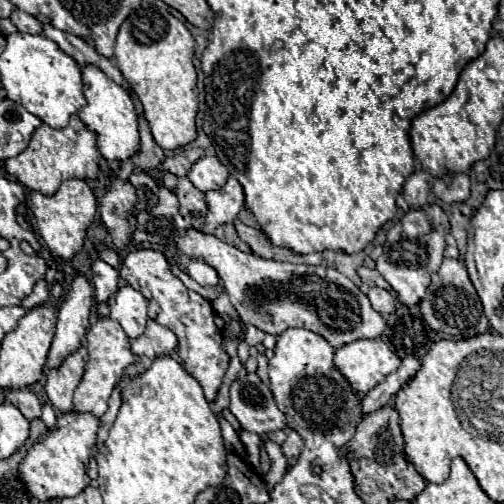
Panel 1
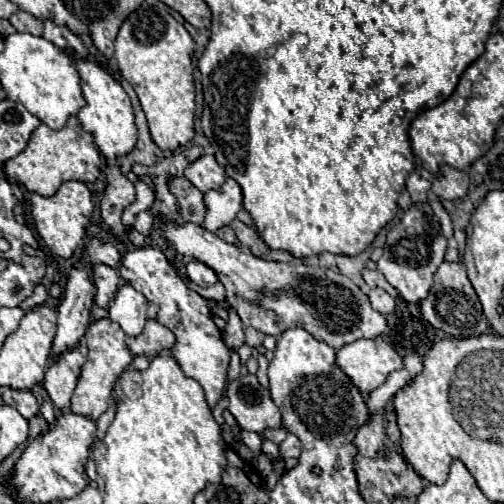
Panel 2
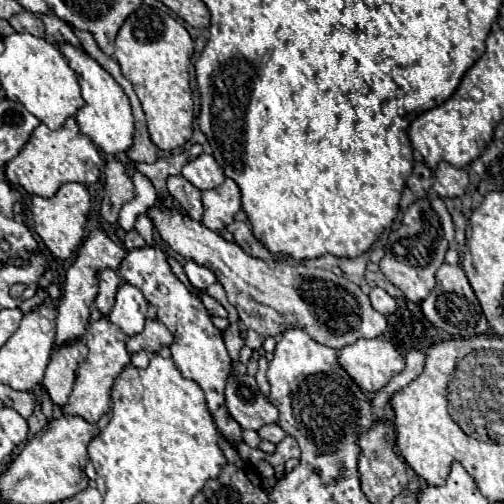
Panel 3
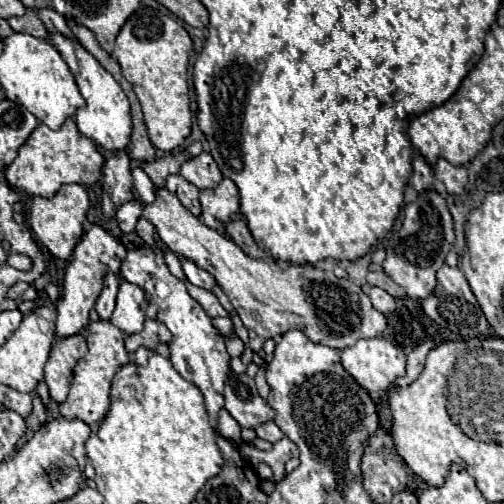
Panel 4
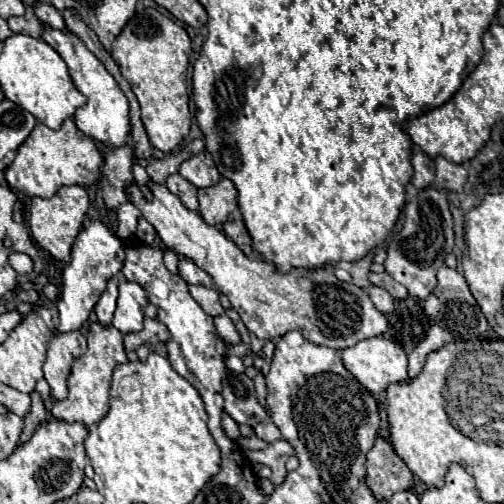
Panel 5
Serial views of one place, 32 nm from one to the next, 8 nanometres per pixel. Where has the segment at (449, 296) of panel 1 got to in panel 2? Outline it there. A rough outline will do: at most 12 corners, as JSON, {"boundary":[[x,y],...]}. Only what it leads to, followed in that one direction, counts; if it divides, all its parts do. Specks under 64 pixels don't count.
{"boundary":[[442,262],[422,316],[454,338],[490,330],[462,262]]}

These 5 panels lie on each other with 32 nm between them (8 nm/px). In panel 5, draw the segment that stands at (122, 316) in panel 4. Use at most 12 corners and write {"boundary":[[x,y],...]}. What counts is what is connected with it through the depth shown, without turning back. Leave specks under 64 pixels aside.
{"boundary":[[122,278],[112,326],[122,334],[142,328],[148,296]]}

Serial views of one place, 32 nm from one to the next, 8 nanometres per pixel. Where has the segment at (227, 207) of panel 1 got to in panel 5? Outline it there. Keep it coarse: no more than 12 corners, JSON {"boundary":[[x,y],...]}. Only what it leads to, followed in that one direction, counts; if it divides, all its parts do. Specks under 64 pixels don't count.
{"boundary":[[222,178],[200,188],[202,218],[222,226],[238,210],[236,188]]}

